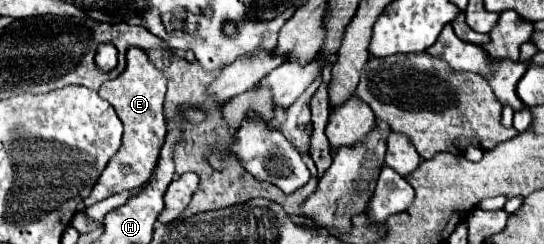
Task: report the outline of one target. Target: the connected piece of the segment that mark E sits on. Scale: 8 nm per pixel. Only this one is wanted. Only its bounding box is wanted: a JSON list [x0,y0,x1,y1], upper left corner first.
[84,48,166,206]

